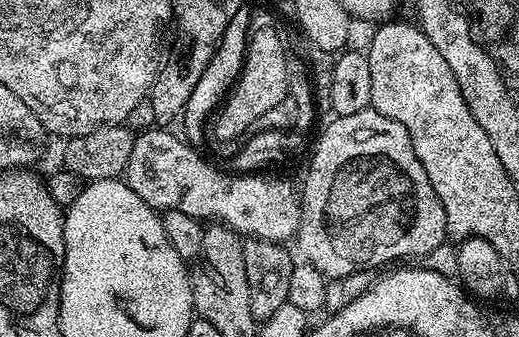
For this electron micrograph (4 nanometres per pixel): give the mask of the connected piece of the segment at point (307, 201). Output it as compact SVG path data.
M371 108L362 112L354 112L354 116L333 117L331 121L332 123L321 132L320 139L316 142L316 151L312 154L308 175L304 178L304 190L302 186L302 217L298 243L300 242L300 250L304 253L301 254L303 261L314 264L314 268L321 270L325 278L331 280L350 276L350 272L384 268L389 264L399 263L396 262L399 258L416 258L419 254L421 257L434 252L434 248L438 248L438 244L442 244L449 237L446 212L430 184L430 176L426 176L426 168L422 168L418 156L414 156L414 144L410 144L410 132L406 132L406 128L402 128L402 124L398 124L398 120L394 120L390 116L382 116L377 110Z

